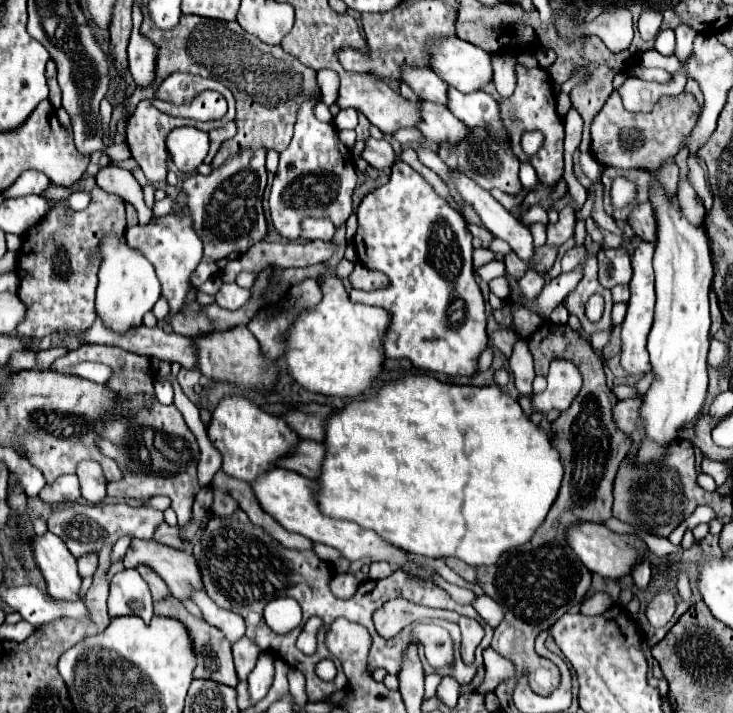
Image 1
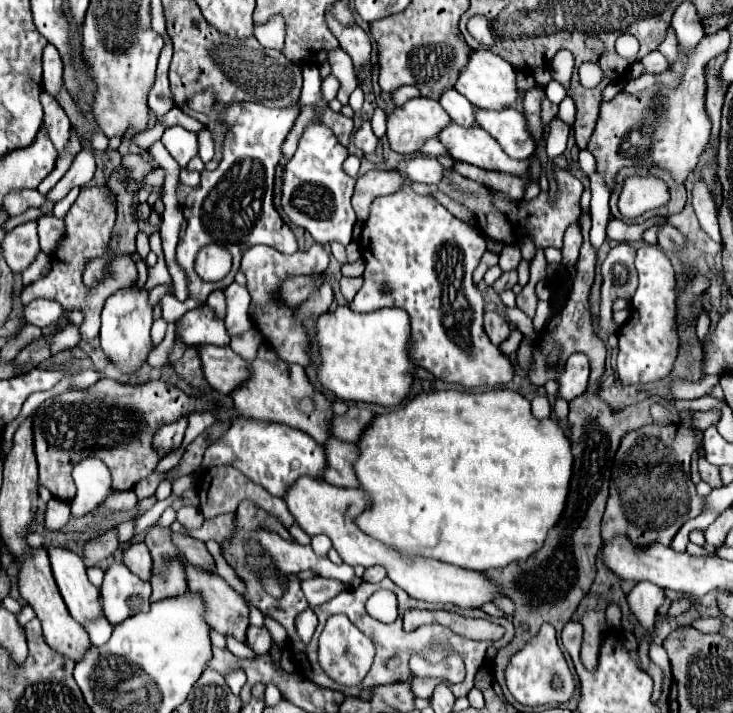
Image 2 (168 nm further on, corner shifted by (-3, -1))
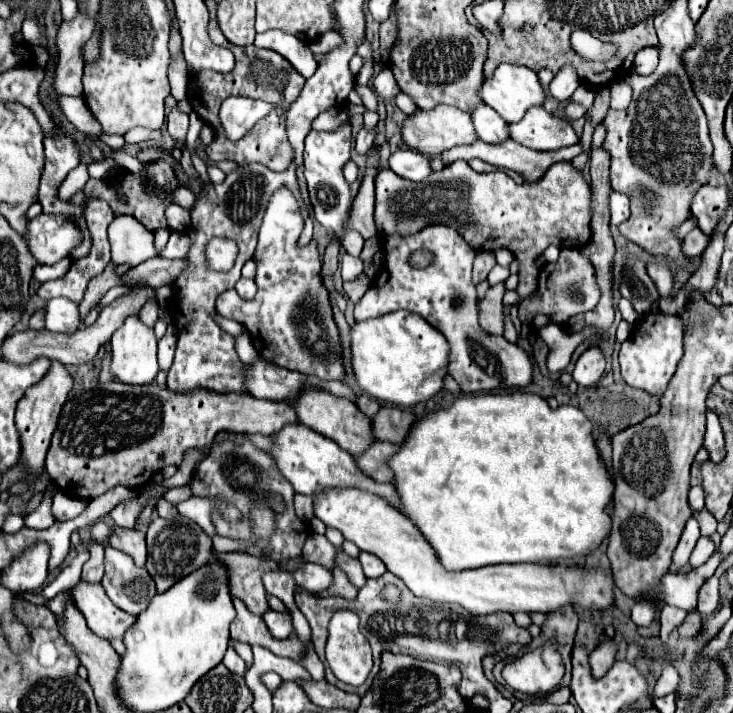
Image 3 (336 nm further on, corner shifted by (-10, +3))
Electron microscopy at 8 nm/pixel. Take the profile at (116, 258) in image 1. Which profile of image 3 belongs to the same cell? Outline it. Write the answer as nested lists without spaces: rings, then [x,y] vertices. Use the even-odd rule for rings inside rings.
[[[134,314],[112,334],[112,374],[124,384],[150,384],[158,374],[156,334]]]

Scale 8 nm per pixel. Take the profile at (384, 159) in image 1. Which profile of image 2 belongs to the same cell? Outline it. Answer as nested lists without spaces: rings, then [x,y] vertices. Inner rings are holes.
[[[363,120],[361,128],[355,130],[355,134],[353,134],[353,144],[355,144],[355,148],[359,148],[363,154],[373,154],[373,152],[375,152],[377,136],[373,134],[369,120]]]

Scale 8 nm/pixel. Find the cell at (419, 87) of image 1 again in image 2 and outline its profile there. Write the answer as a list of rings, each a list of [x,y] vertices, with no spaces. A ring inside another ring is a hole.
[[[455,88],[445,90],[439,102],[445,108],[445,112],[453,118],[453,122],[457,122],[459,126],[465,126],[465,128],[477,126],[475,106],[469,104],[463,96],[459,96],[459,92],[455,92]]]

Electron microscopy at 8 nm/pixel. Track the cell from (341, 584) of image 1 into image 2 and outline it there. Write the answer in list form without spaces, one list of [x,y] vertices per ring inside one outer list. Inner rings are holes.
[[[323,576],[301,580],[301,586],[303,586],[303,592],[305,592],[305,596],[307,596],[311,606],[323,604],[323,602],[331,600],[333,596],[337,596],[337,592],[345,590],[343,582],[329,580],[329,578],[323,578]]]

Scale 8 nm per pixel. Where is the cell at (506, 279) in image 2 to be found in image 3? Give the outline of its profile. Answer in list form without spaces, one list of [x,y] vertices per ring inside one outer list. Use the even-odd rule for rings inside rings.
[[[498,282],[478,302],[480,326],[494,336],[498,336],[498,334],[502,336],[502,332],[504,332],[504,306],[502,306],[504,292],[506,292],[506,284]]]

